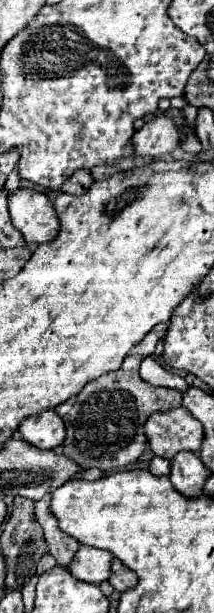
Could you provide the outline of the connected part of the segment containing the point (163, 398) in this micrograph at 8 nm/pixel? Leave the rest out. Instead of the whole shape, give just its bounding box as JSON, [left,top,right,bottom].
[54,324,182,472]

